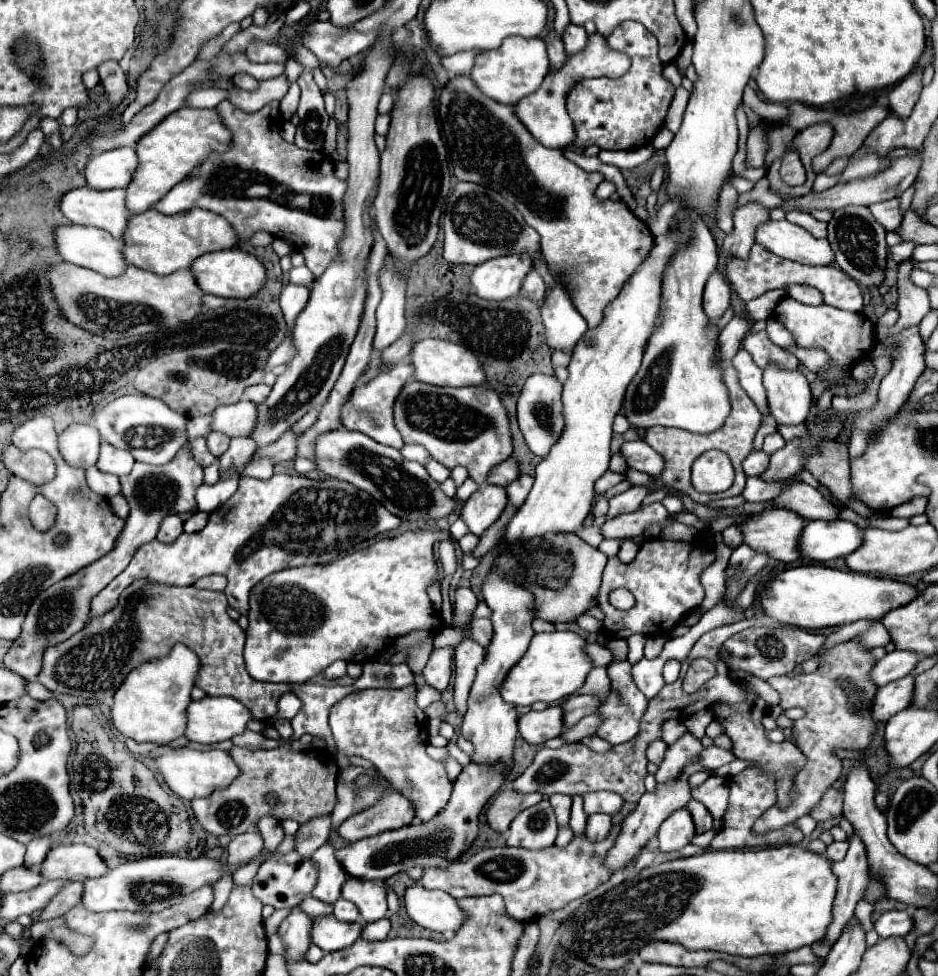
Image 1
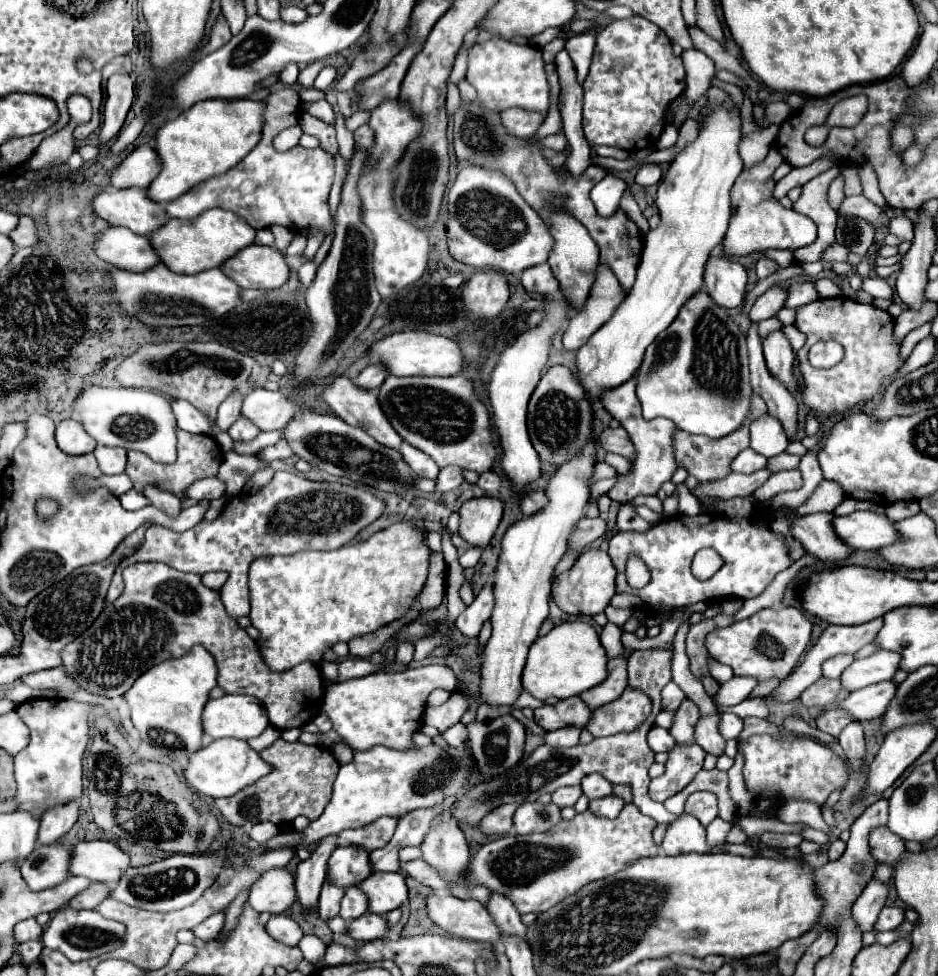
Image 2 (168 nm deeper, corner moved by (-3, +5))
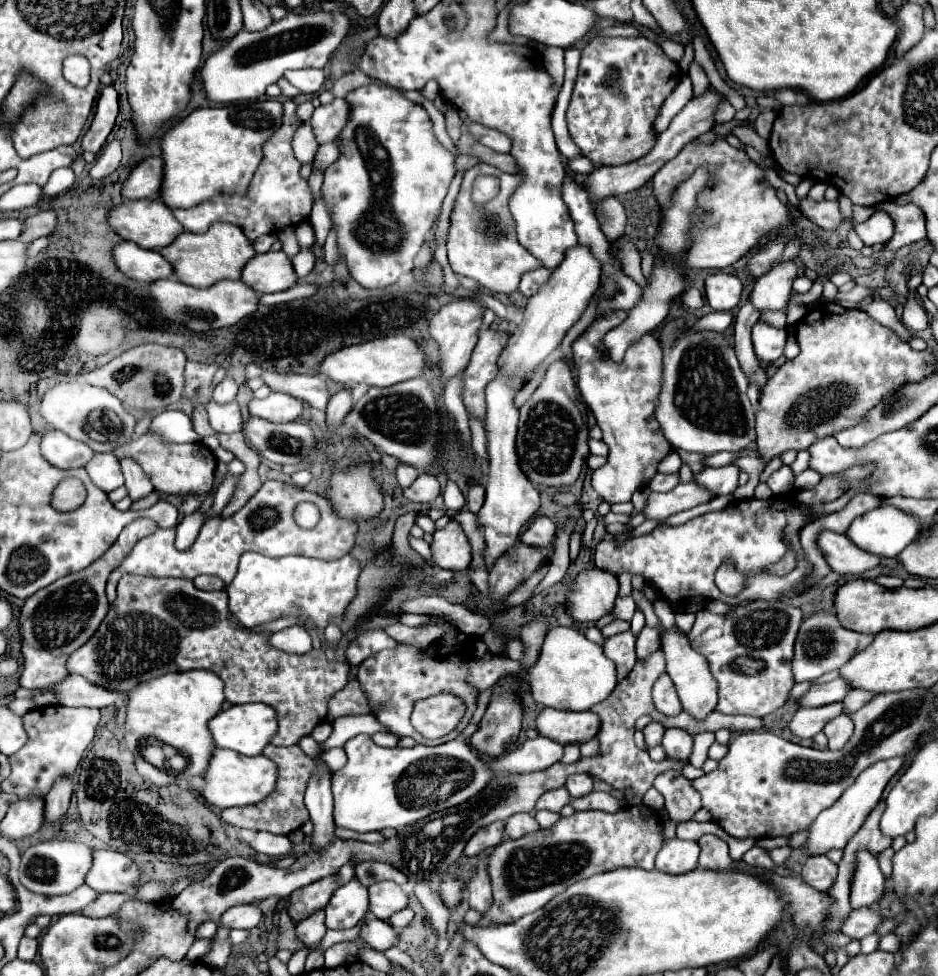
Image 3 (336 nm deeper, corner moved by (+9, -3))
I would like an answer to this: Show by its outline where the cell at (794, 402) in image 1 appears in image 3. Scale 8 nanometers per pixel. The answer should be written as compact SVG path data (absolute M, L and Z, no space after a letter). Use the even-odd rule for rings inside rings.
M763 320L753 326L753 346L759 360L775 362L785 348L787 342L787 328L775 328Z

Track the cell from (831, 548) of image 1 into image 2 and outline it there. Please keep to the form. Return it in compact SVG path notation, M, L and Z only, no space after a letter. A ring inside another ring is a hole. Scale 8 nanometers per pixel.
M853 512L849 516L833 518L835 534L847 542L847 546L855 546L855 550L877 550L891 542L899 540L893 522L887 516L875 512Z

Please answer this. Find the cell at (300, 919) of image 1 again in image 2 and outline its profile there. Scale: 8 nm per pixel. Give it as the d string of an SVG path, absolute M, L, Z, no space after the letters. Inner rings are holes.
M327 836L319 842L309 860L297 866L297 902L303 906L303 912L317 906L321 884L327 874L327 860L337 848L337 836Z

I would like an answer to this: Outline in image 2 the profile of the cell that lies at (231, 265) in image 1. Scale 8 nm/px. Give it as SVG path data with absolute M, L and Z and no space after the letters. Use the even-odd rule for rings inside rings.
M251 244L239 250L233 258L221 264L223 274L227 274L239 288L273 290L287 282L289 266L281 252L269 246Z

